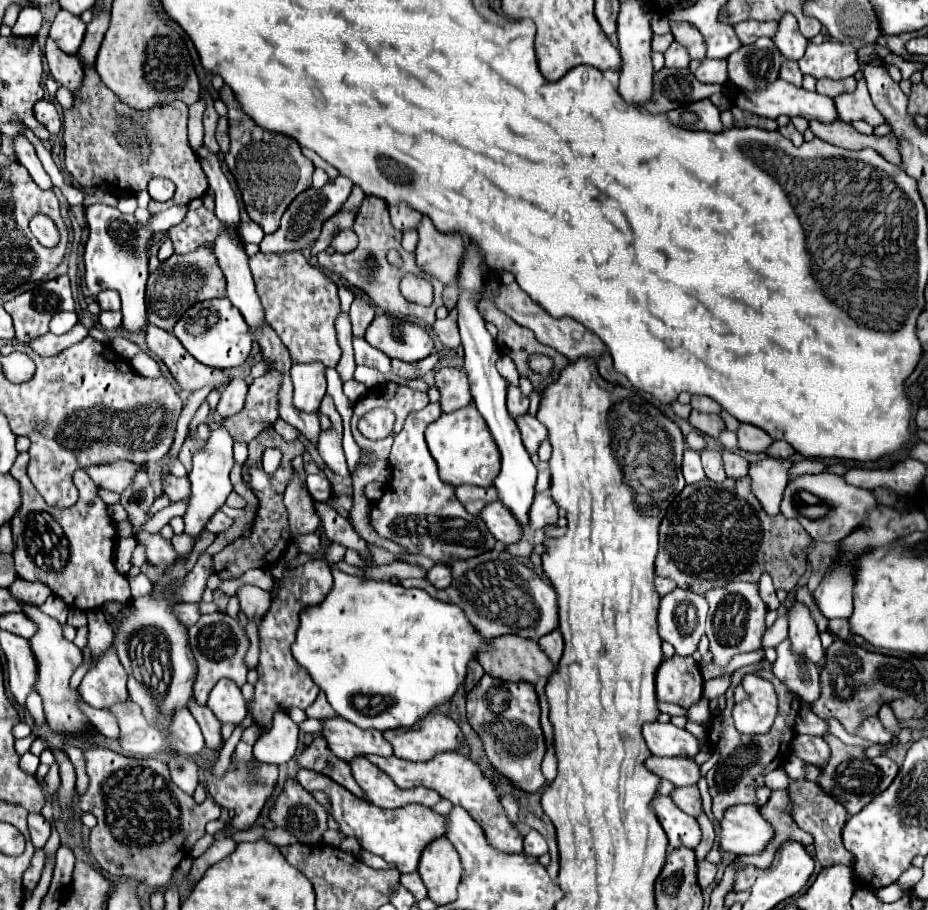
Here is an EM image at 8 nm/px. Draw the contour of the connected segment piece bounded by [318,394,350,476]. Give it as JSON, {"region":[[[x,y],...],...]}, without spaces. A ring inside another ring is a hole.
{"region":[[[324,396],[320,412],[324,412],[330,420],[332,420],[332,428],[320,432],[318,438],[318,454],[322,456],[322,460],[326,462],[326,466],[336,472],[336,474],[350,474],[346,468],[346,458],[344,458],[344,450],[342,450],[342,418],[334,406],[332,396]]]}

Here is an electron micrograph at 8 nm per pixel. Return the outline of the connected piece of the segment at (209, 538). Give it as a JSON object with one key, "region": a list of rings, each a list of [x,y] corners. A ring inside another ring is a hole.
{"region":[[[206,529],[204,530],[204,532],[202,532],[202,534],[200,534],[200,538],[196,540],[192,553],[190,554],[188,562],[186,564],[188,571],[192,570],[194,564],[196,564],[198,560],[197,557],[199,557],[202,550],[208,548],[213,543],[214,540],[215,540],[215,534],[208,532]]]}

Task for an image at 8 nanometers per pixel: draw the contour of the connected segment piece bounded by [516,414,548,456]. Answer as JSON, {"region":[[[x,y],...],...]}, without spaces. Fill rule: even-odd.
{"region":[[[526,414],[526,418],[516,418],[516,424],[522,432],[522,442],[524,442],[524,448],[528,450],[528,454],[536,454],[538,452],[538,446],[542,440],[548,438],[548,430],[538,422],[538,418]]]}

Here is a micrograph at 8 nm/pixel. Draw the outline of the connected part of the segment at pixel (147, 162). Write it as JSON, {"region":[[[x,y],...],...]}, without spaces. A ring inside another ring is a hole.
{"region":[[[84,66],[84,80],[82,86],[74,92],[74,106],[70,110],[62,112],[64,122],[64,164],[66,170],[74,176],[74,180],[82,188],[94,188],[98,182],[104,182],[112,188],[118,188],[120,192],[140,192],[146,190],[148,182],[152,178],[168,178],[174,182],[176,192],[168,202],[152,202],[150,212],[156,214],[160,210],[166,210],[174,204],[188,204],[194,198],[200,198],[206,194],[206,176],[202,174],[198,156],[188,144],[186,134],[186,120],[188,120],[188,106],[180,100],[174,100],[166,106],[154,106],[150,110],[134,110],[126,106],[106,84],[102,84],[98,72],[94,66]]]}

